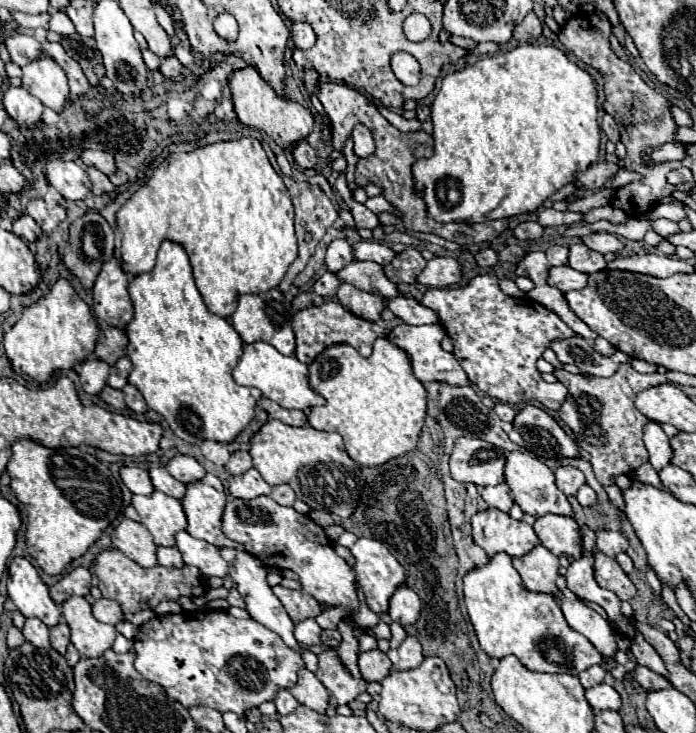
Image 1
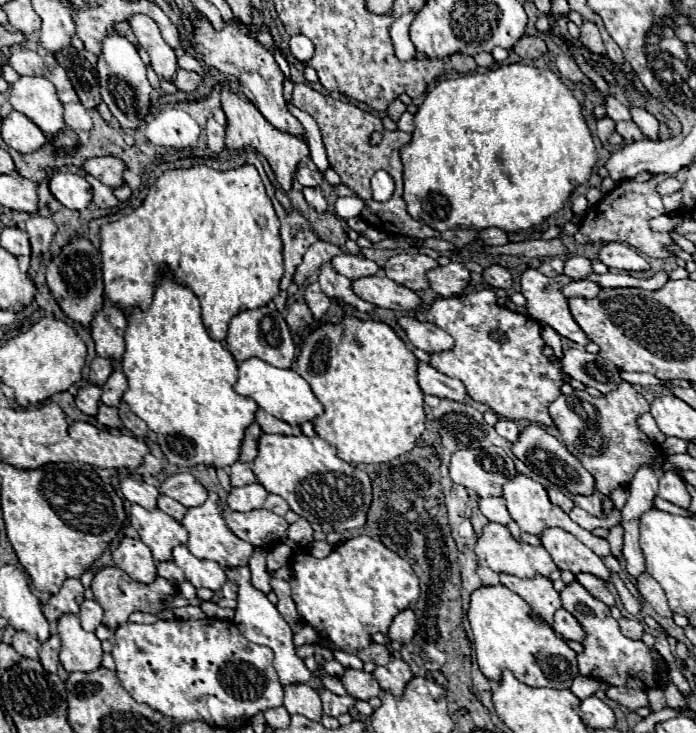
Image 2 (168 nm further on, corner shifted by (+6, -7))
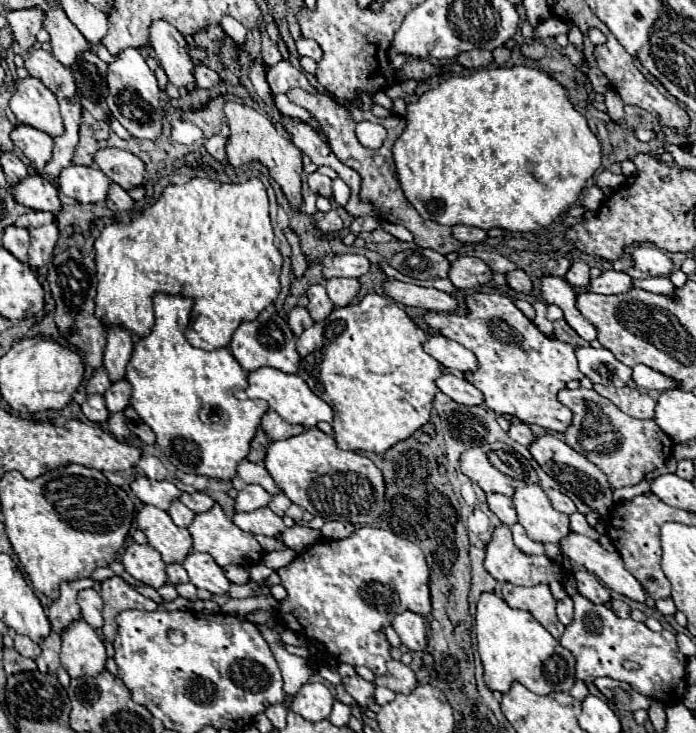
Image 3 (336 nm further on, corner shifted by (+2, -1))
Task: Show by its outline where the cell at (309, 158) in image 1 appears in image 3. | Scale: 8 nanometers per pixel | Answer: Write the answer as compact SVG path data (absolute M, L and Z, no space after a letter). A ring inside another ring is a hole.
M312 172L308 174L308 186L314 194L320 194L320 196L326 196L326 198L332 198L332 180L320 172Z

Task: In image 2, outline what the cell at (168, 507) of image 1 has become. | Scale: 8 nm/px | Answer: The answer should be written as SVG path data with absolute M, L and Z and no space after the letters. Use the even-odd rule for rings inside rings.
M134 504L130 512L130 524L138 530L140 540L152 550L154 560L164 562L172 558L172 548L188 542L188 532L160 508L144 510Z

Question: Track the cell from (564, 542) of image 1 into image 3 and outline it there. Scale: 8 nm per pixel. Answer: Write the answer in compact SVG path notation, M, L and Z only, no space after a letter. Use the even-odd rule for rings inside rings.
M572 532L558 544L562 554L566 554L572 562L584 566L588 572L596 574L606 584L606 588L636 602L646 600L642 584L624 568L618 552L608 552L598 542Z

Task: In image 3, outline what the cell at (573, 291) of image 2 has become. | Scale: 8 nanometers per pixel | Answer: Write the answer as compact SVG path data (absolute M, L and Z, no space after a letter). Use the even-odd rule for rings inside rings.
M606 270L596 278L590 278L590 284L586 286L588 292L596 294L622 294L632 286L632 278L624 272Z

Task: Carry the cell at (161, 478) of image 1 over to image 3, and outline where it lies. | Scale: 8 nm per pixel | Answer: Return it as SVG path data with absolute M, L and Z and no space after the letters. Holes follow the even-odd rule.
M174 500L174 502L170 504L168 514L172 516L172 520L174 520L176 526L184 526L184 528L186 528L186 526L192 522L192 518L194 518L192 510L188 510L180 500Z

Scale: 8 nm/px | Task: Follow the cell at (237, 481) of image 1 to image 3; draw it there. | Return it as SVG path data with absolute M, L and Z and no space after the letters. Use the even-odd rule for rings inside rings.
M250 484L250 486L246 486L244 490L238 492L234 510L236 510L236 512L252 512L252 510L258 510L258 508L266 506L266 504L270 502L270 498L272 498L272 496L270 496L262 486Z

